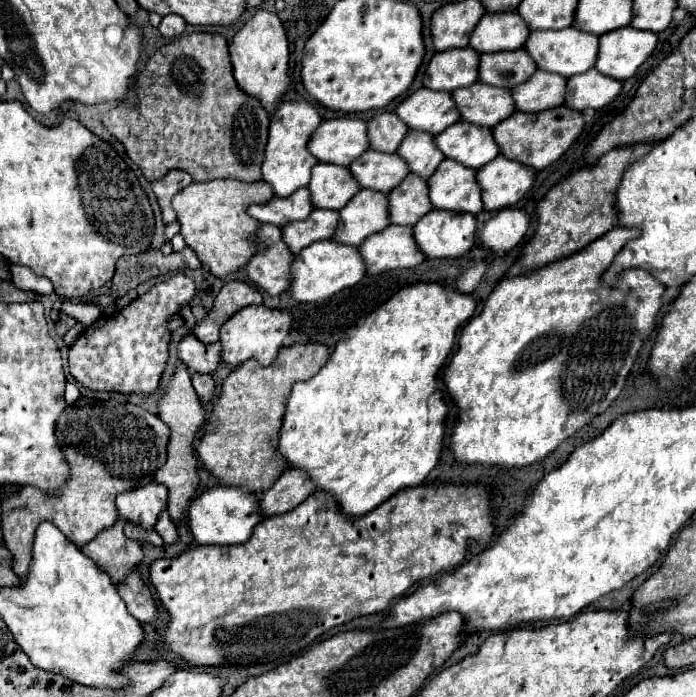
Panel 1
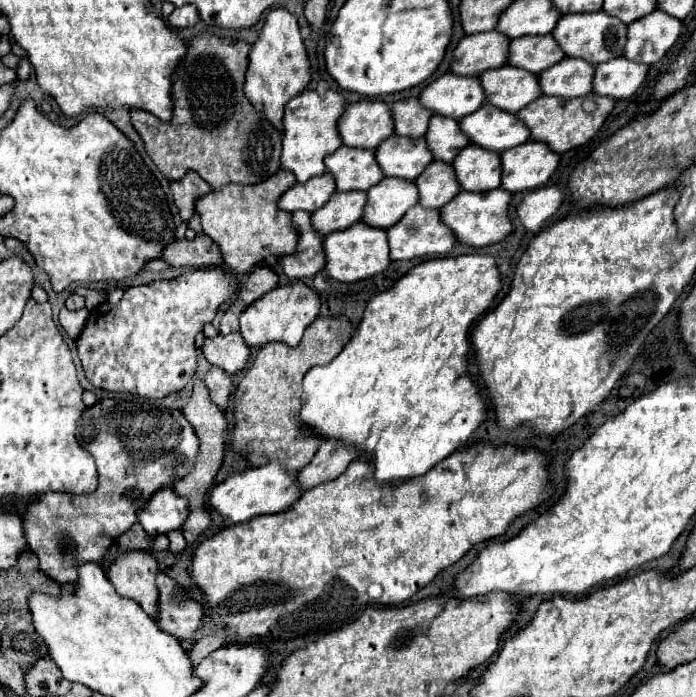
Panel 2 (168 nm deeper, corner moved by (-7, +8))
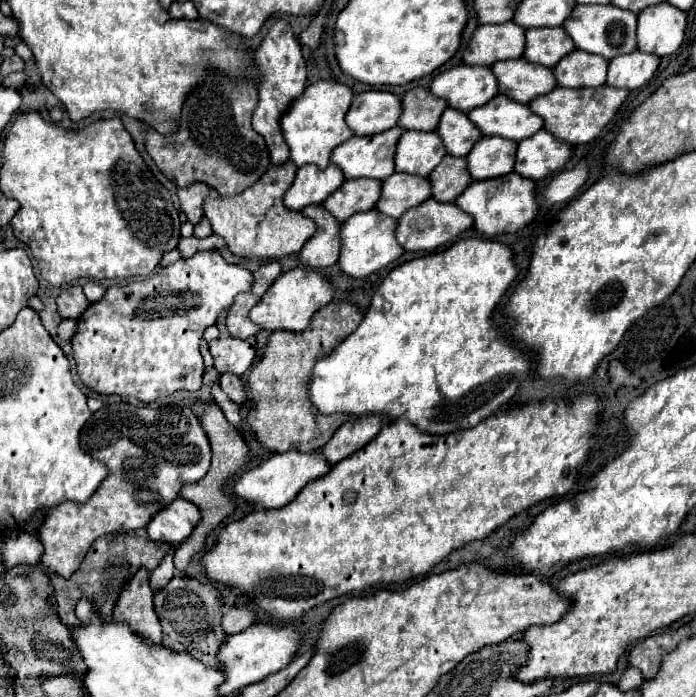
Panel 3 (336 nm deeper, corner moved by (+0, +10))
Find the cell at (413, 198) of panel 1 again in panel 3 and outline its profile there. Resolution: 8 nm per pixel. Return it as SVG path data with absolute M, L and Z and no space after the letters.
M444 156L442 162L428 176L432 186L432 198L438 202L452 202L470 182L464 158Z

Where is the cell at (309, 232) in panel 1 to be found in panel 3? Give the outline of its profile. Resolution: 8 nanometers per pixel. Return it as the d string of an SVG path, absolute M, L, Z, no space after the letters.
M346 180L336 192L324 200L324 208L334 216L338 224L346 222L356 212L368 212L374 208L380 196L378 180Z

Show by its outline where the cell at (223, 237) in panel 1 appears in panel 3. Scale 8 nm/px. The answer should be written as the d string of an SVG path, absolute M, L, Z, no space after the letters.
M286 160L284 164L272 164L264 176L252 184L248 190L236 196L220 196L220 198L206 198L204 200L204 216L210 220L212 232L222 236L226 242L226 248L240 258L254 260L272 260L282 258L300 252L304 246L304 240L312 236L314 224L306 216L302 216L296 210L288 210L282 204L284 192L292 186L292 180L296 176L296 164L292 160Z

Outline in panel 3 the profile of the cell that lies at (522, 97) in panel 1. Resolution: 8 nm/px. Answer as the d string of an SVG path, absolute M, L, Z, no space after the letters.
M580 50L570 52L564 56L554 68L554 76L558 86L564 88L596 88L602 86L606 80L606 68L608 62L602 56L586 54Z

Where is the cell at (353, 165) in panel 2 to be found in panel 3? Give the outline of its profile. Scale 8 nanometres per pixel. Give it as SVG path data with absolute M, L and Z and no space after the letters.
M396 126L376 136L352 136L332 152L330 160L342 170L346 180L384 180L394 172L394 146L402 132Z

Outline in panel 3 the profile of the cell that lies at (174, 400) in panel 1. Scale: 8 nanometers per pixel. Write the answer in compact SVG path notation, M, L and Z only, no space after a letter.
M208 402L206 404L206 410L204 414L200 416L200 426L204 428L206 436L208 436L208 442L210 442L210 448L212 448L212 464L210 464L210 470L206 472L206 476L194 484L184 484L182 486L182 492L180 496L190 500L194 506L198 506L200 510L200 522L196 524L196 528L192 530L192 534L188 536L188 540L184 540L178 548L176 548L176 554L174 554L174 566L176 566L176 576L182 576L190 558L200 552L204 548L204 540L208 536L208 532L212 532L232 510L234 510L234 504L232 500L228 498L228 494L224 492L224 484L236 476L236 472L240 470L240 466L244 466L248 462L248 448L240 436L240 432L232 430L230 422L224 418L224 414L220 412L220 408L214 404L214 402Z

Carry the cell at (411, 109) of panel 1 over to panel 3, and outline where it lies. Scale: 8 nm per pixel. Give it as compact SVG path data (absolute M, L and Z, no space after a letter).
M462 64L440 72L432 80L430 92L446 100L450 108L470 112L494 98L498 94L498 84L488 66Z

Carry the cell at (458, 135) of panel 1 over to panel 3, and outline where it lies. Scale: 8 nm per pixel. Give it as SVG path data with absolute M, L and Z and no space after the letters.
M500 94L484 106L470 110L468 118L484 136L500 136L514 142L530 138L544 126L544 122L540 122L540 118L532 114L528 106L506 100Z

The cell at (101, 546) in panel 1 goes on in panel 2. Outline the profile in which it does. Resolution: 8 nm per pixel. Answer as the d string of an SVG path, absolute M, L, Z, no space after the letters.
M123 552L109 566L109 580L117 594L135 600L157 622L157 596L155 574L159 572L157 560L147 552Z

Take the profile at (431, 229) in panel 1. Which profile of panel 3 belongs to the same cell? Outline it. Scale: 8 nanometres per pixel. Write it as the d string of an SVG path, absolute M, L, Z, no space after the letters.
M514 172L492 178L492 180L482 180L482 182L472 182L456 200L454 204L470 214L474 218L474 230L478 234L484 234L484 238L506 234L506 232L518 232L524 228L528 222L534 220L538 214L538 204L534 200L534 182L524 180L516 176Z

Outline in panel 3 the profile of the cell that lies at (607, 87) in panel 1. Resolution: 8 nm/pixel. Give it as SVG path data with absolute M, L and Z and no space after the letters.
M630 52L624 56L616 56L608 64L606 86L636 90L644 86L656 72L660 58L642 52Z

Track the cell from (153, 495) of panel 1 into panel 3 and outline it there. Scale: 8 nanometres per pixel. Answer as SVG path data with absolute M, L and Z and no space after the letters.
M176 498L168 504L168 508L164 506L160 512L156 512L150 518L146 532L148 532L150 540L180 544L190 536L192 528L198 524L198 520L200 520L198 508L192 506L184 498Z

